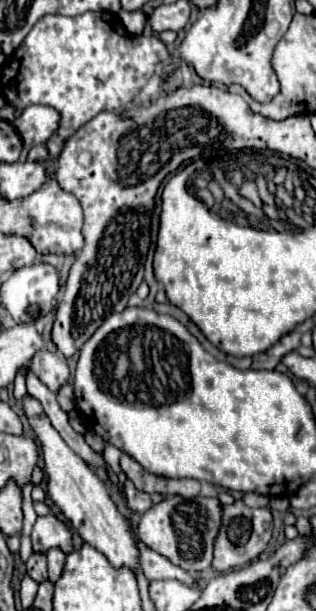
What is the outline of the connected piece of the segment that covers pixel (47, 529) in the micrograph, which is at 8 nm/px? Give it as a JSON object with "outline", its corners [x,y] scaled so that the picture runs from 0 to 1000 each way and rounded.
{"outline":[[[168,841],[117,848],[98,871],[98,884],[104,884],[104,903],[149,903],[161,897],[187,897],[206,907],[225,907],[237,900],[218,858],[193,854]]]}

